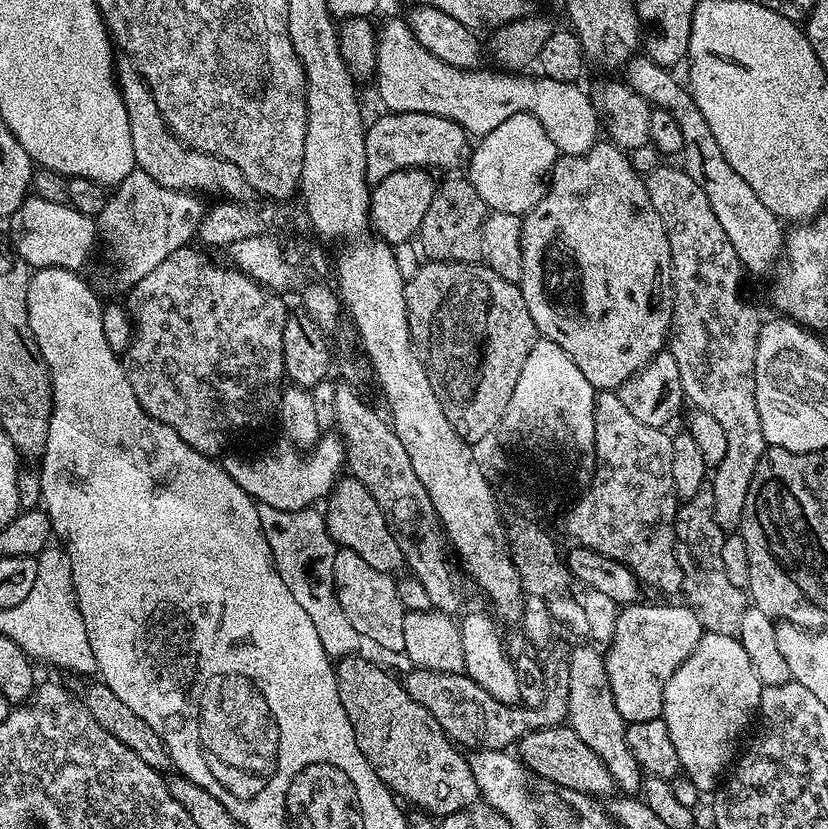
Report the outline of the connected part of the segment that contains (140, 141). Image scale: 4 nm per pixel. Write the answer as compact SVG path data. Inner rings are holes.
M126 58L119 59L114 72L120 87L120 97L130 125L130 140L133 145L136 168L150 175L154 182L170 190L190 192L193 194L220 194L233 203L253 203L256 193L245 175L232 162L208 155L195 148L183 145L176 136L166 128L161 118L157 103L150 94L141 75Z

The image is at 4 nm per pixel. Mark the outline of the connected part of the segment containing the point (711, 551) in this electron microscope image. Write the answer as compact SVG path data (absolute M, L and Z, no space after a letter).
M708 507L708 510L704 510L704 512L710 512L704 524L700 524L700 522L698 522L698 526L692 524L690 532L684 532L684 534L676 532L677 543L681 548L678 555L685 573L688 573L684 587L684 594L688 596L686 602L697 614L705 631L736 636L742 616L749 607L750 597L743 587L734 584L724 568L721 551L725 537L718 536L720 527L716 521L714 507Z

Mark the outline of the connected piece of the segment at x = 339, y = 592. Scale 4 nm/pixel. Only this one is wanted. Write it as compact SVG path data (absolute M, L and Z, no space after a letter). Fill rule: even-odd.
M340 548L334 558L333 586L336 589L337 602L346 618L356 612L356 620L351 620L350 625L354 626L361 638L388 652L404 652L406 611L398 598L396 580L389 573L374 570L374 566L370 566L370 562L363 558L358 558L358 554L348 548ZM352 588L356 588L356 600L352 600ZM352 604L356 604L356 608L352 608Z

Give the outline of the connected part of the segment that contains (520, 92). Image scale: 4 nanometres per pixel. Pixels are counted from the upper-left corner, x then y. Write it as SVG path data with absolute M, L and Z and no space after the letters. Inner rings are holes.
M421 44L412 48L410 52L416 54L414 68L406 68L402 64L394 66L392 76L384 68L384 88L377 89L378 98L391 112L400 113L428 113L431 116L450 118L451 121L462 125L464 131L471 137L479 138L485 136L495 127L500 126L514 114L529 113L538 118L542 128L546 130L550 140L554 142L556 150L561 155L577 156L586 153L593 147L600 135L600 116L589 93L580 89L575 83L557 82L545 76L528 78L526 74L515 74L500 70L486 70L486 68L469 69L450 66L430 54Z

